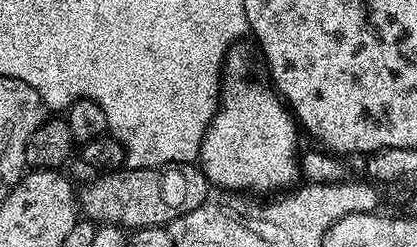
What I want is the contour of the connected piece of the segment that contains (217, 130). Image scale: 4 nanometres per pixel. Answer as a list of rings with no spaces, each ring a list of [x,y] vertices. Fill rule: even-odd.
[[[237,45],[228,51],[228,56],[224,58],[224,74],[220,80],[220,106],[217,107],[214,117],[210,121],[210,125],[206,129],[206,133],[202,137],[202,145],[200,146],[200,157],[198,166],[203,171],[205,177],[208,178],[209,184],[213,188],[219,189],[224,193],[252,193],[248,191],[280,191],[283,187],[291,188],[297,182],[300,172],[300,161],[298,158],[298,150],[296,151],[296,131],[298,132],[298,124],[283,99],[280,98],[275,86],[271,82],[263,83],[260,79],[252,76],[252,55],[244,48],[244,45]]]

